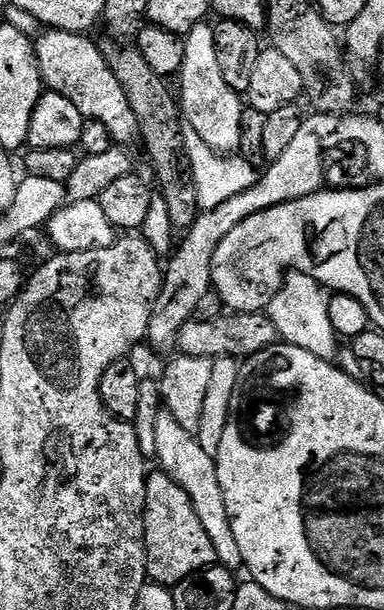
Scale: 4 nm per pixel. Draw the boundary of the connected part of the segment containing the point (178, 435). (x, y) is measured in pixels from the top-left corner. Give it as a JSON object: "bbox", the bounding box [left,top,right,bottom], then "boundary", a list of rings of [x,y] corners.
{"bbox":[154,411,244,571],"boundary":[[[166,411],[157,415],[156,453],[154,460],[159,461],[158,468],[171,476],[189,495],[205,533],[213,542],[215,560],[226,569],[239,571],[244,568],[241,559],[241,547],[237,547],[237,539],[233,539],[233,523],[229,523],[229,511],[225,507],[225,495],[221,491],[221,483],[217,479],[217,467],[212,454],[201,447],[198,436],[192,430],[181,427],[177,419]]]}

